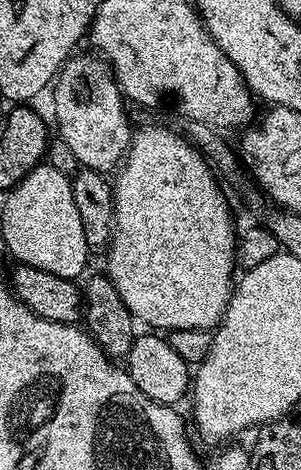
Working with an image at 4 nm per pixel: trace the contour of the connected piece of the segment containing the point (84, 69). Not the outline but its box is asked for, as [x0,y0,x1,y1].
[51,54,134,174]

